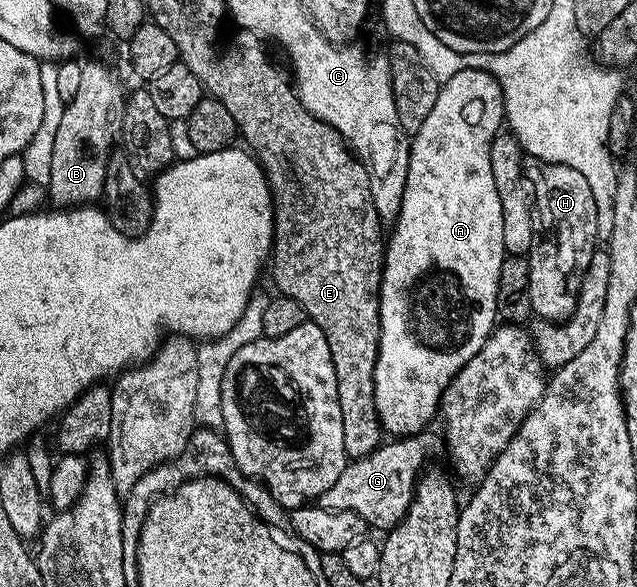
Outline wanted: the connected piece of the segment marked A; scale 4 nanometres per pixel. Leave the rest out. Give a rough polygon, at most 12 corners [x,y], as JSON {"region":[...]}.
{"region":[[485,69],[441,82],[384,245],[383,430],[421,434],[499,320]]}

